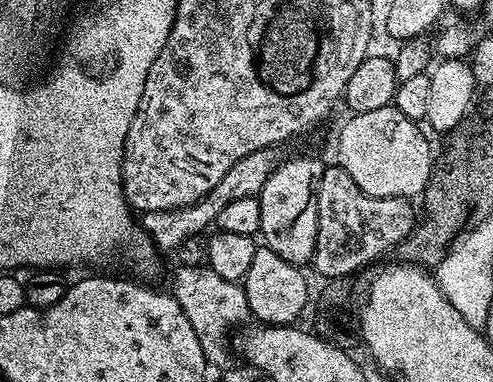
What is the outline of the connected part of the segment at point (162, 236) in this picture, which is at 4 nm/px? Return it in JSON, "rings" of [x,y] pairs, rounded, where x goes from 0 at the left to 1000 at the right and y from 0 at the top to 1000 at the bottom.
{"rings":[[[558,385],[511,395],[511,406],[495,406],[495,416],[483,419],[465,448],[454,448],[446,479],[438,479],[438,490],[430,490],[430,500],[422,500],[422,510],[414,510],[398,531],[373,542],[286,560],[286,597],[323,654],[365,649],[383,620],[394,620],[400,610],[410,607],[416,613],[440,581],[448,547],[462,542],[462,531],[471,531],[477,521],[521,516],[525,500],[535,490],[535,479],[544,479],[544,458],[552,458],[576,419],[572,395],[570,387]]]}

